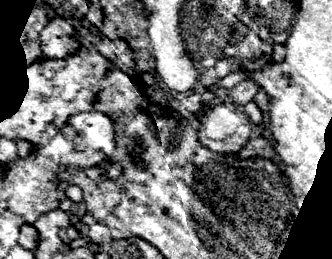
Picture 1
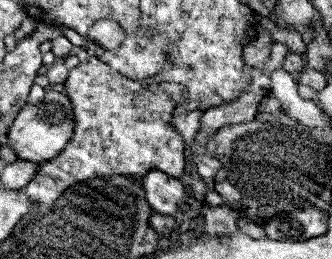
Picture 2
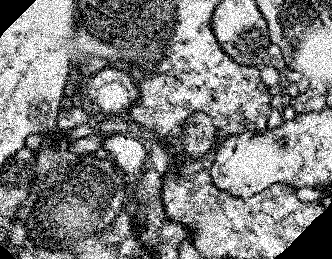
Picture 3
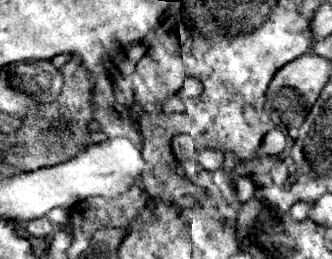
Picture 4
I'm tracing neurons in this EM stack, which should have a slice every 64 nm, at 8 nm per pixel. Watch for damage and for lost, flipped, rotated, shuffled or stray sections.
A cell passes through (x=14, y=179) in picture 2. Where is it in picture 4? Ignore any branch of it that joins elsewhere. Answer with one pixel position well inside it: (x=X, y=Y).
(x=331, y=18)

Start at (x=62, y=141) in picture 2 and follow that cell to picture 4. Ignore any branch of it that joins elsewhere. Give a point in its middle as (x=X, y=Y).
(x=295, y=89)

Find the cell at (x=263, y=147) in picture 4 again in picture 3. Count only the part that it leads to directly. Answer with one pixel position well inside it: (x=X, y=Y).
(x=270, y=76)

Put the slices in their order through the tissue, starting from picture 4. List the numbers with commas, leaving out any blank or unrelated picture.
4, 1, 3, 2

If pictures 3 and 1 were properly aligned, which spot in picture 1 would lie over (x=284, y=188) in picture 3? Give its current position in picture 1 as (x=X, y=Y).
(x=42, y=137)

